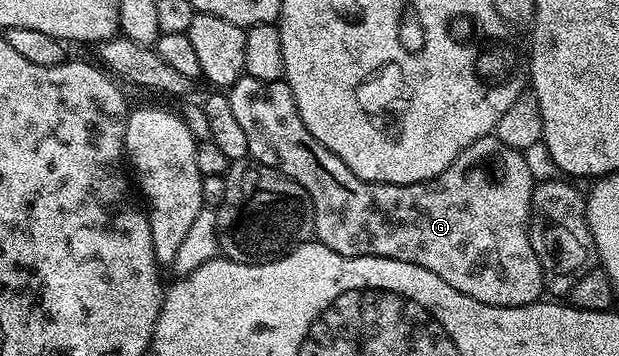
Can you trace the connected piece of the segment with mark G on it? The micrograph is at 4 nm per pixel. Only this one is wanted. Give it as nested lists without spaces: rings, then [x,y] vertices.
[[[243,74],[240,80],[235,83],[227,92],[230,101],[230,109],[234,109],[234,118],[238,125],[242,125],[242,130],[246,132],[246,145],[248,154],[255,162],[272,167],[276,171],[281,171],[286,177],[290,177],[302,189],[306,189],[312,198],[314,213],[316,214],[316,233],[315,238],[319,242],[325,243],[334,253],[345,255],[346,257],[362,257],[363,255],[373,255],[383,259],[397,259],[418,265],[422,269],[430,269],[430,273],[438,273],[446,285],[454,285],[458,293],[466,293],[466,297],[474,297],[474,301],[482,301],[486,305],[495,307],[525,307],[537,302],[545,294],[544,274],[540,268],[538,257],[532,248],[532,236],[530,234],[530,220],[534,214],[532,197],[534,194],[534,182],[532,183],[532,171],[528,168],[528,163],[521,152],[513,147],[508,147],[501,139],[496,138],[495,134],[483,135],[480,139],[475,139],[465,151],[455,159],[452,164],[438,177],[427,179],[421,183],[411,183],[410,185],[398,185],[397,183],[367,183],[362,177],[355,173],[344,164],[334,153],[330,153],[321,145],[318,140],[306,129],[302,117],[298,113],[298,105],[294,101],[294,93],[289,89],[284,79],[278,81],[258,81],[254,77]]]

